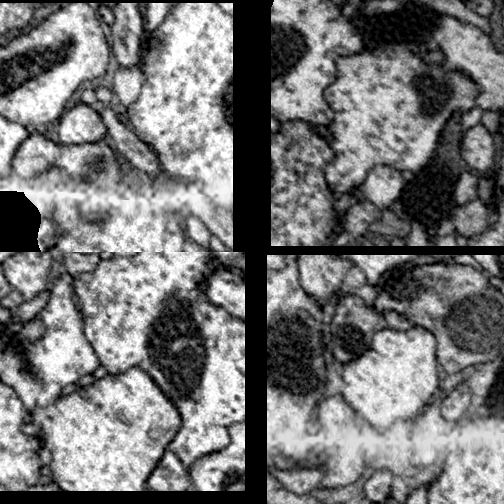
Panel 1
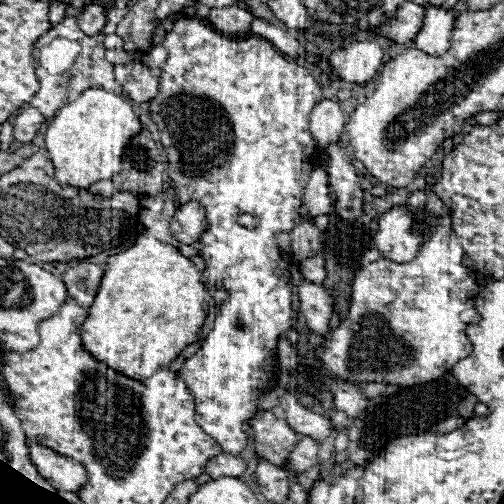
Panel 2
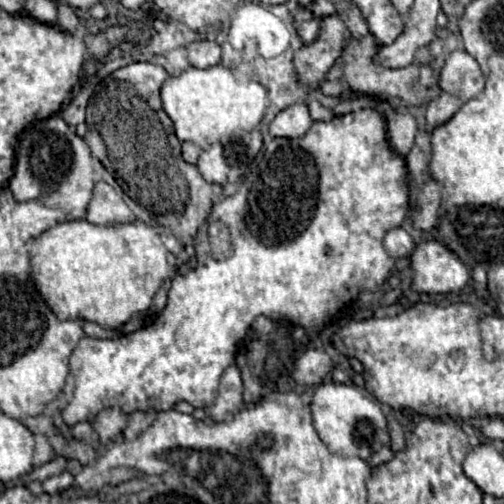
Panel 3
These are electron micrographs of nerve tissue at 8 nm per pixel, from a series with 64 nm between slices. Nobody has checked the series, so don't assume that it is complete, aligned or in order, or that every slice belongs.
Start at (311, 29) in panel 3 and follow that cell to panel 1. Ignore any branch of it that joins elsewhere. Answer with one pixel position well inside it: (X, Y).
(377, 488)

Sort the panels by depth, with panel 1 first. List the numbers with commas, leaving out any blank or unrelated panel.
1, 2, 3

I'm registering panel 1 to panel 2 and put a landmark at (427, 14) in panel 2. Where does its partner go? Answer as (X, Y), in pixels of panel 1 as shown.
(5, 155)

